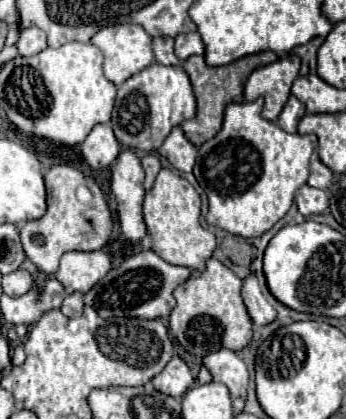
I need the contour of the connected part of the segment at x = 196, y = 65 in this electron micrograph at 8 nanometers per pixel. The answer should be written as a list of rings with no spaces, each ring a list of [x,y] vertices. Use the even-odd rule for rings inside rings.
[[[258,52],[258,54],[252,54],[252,56],[244,56],[232,64],[226,64],[226,66],[208,66],[204,56],[190,56],[186,62],[184,62],[184,70],[186,74],[190,76],[190,82],[192,82],[192,88],[194,88],[194,96],[196,96],[196,116],[192,120],[184,120],[180,124],[180,128],[186,132],[186,138],[194,144],[194,146],[202,146],[206,140],[214,138],[214,134],[220,130],[222,126],[222,116],[224,116],[224,108],[226,104],[230,102],[242,102],[244,96],[242,96],[242,90],[244,90],[244,82],[246,78],[260,66],[266,66],[266,64],[272,64],[276,62],[278,56],[274,52]]]

